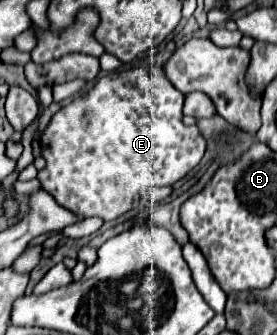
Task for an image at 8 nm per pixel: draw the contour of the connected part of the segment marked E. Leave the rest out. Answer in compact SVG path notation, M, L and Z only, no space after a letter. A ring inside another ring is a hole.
M161 68L115 70L101 76L87 94L75 98L51 118L41 136L47 166L37 178L59 206L83 218L119 218L129 212L151 186L173 184L201 162L207 142L197 126L183 124L183 98L185 94L171 86Z

